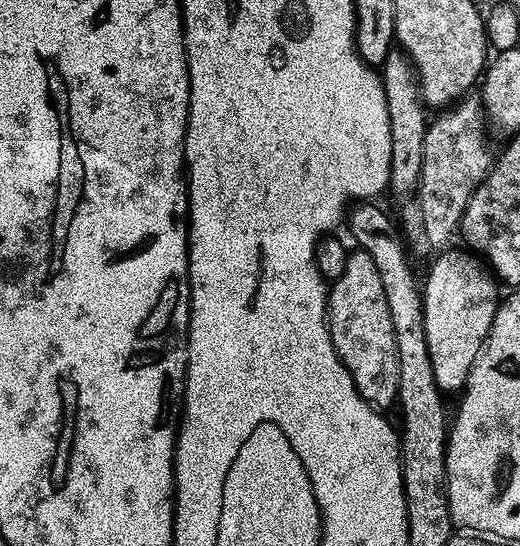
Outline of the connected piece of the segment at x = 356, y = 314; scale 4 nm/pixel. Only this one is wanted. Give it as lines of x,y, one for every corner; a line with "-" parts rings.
352,251
341,278
330,281
326,321
335,352
345,370
349,370
353,386
357,386
361,398
380,410
387,410
390,404
392,407
398,398
397,344
385,289
376,263
367,252

